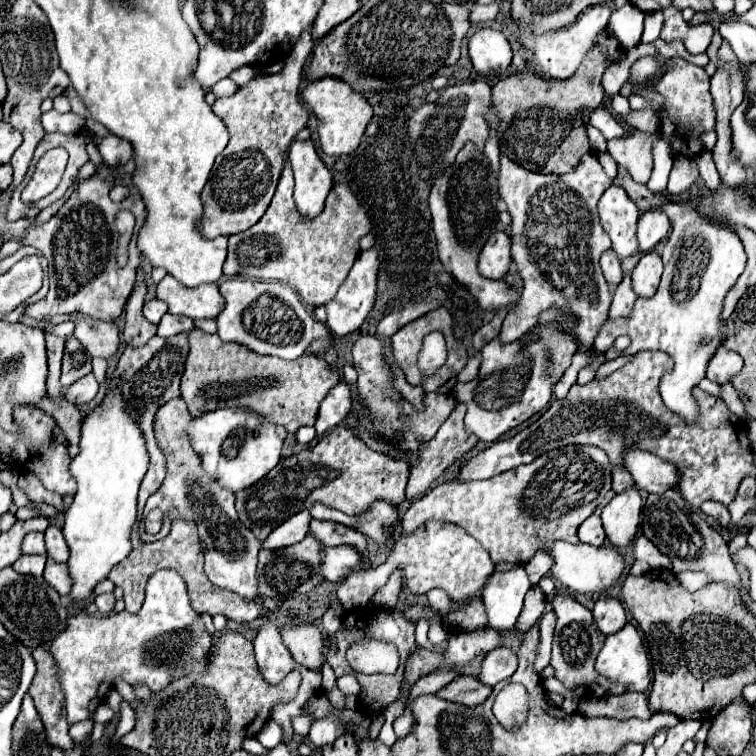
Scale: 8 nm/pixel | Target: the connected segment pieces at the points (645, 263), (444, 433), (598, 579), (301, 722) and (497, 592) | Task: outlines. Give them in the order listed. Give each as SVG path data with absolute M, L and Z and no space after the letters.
M656 252L642 256L638 266L632 270L632 286L638 296L652 296L660 284L662 260Z
M458 404L454 408L454 412L450 414L450 418L446 418L446 422L440 426L438 434L428 442L424 444L424 452L420 452L414 468L410 470L410 480L408 480L408 488L406 488L406 500L412 502L416 498L420 498L424 492L428 492L434 482L442 476L442 472L460 456L464 456L470 448L474 448L474 444L478 442L478 438L474 434L468 434L466 428L464 428L464 417L466 414L466 406L464 404Z
M552 542L544 548L554 564L550 568L550 576L558 580L564 588L586 594L586 592L602 592L608 590L624 572L624 560L612 546L590 546L590 544L568 544L568 542Z
M294 716L292 718L292 728L296 734L306 736L310 730L310 724L312 724L312 718L308 718L308 716Z
M524 568L508 570L508 572L494 572L488 578L488 586L484 586L484 606L488 612L488 626L500 632L512 630L518 614L522 610L524 594L530 590L528 576Z

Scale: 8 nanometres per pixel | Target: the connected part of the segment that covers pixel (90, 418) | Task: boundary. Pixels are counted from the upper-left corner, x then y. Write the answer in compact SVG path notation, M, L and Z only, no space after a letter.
M108 378L106 396L82 422L80 454L70 462L70 474L78 484L70 508L64 512L66 524L62 528L70 548L68 566L74 580L72 594L68 594L70 600L86 600L94 586L130 554L130 534L136 522L136 496L148 464L150 456L144 432L128 414L120 382Z

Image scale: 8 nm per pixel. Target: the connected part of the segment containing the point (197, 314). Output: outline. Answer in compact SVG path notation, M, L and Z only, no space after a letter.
M170 274L158 284L158 298L168 304L170 314L182 314L188 318L216 318L224 310L224 298L218 292L218 284L188 288Z

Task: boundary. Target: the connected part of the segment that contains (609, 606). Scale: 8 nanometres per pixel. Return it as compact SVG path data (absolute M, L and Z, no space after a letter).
M600 596L594 604L594 622L602 634L616 634L626 626L626 610L618 598Z

